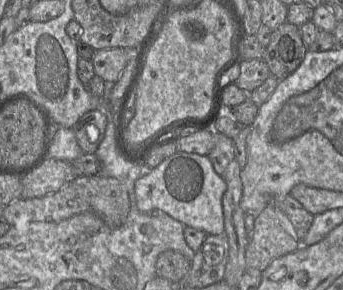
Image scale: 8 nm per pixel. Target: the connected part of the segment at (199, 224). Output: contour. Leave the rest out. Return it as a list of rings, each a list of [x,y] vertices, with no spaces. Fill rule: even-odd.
[[[176,152],[166,158],[138,178],[134,185],[136,205],[141,212],[159,209],[207,235],[225,233],[222,198],[226,188],[225,180],[216,173],[208,156],[187,152]]]

